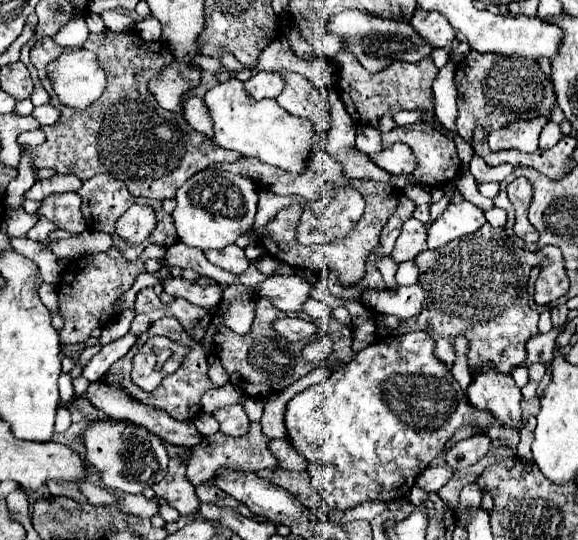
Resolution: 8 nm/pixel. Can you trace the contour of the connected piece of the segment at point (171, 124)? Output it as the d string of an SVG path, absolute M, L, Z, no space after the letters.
M136 30L128 32L100 32L88 36L86 50L92 50L106 72L106 90L102 96L90 104L86 110L72 110L56 100L56 108L60 110L60 118L54 126L42 126L40 130L46 134L46 142L40 146L24 148L24 152L32 158L32 168L52 168L58 174L74 174L80 180L88 180L96 174L110 174L116 180L126 182L132 196L146 196L156 200L174 198L176 188L180 188L192 174L206 170L218 162L236 162L242 158L238 152L218 148L206 134L192 130L182 112L168 112L158 106L156 98L148 90L148 80L158 78L162 70L174 60L170 48L162 42L144 42Z

